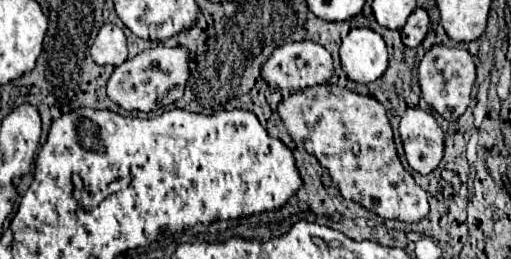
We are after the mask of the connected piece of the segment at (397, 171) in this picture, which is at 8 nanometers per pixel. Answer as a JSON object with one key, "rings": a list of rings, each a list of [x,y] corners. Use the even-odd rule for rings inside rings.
{"rings":[[[318,84],[286,98],[278,112],[292,140],[296,144],[300,142],[320,160],[346,200],[354,200],[382,218],[398,218],[404,222],[426,218],[426,192],[402,166],[386,110],[378,100],[352,94],[338,86]]]}

